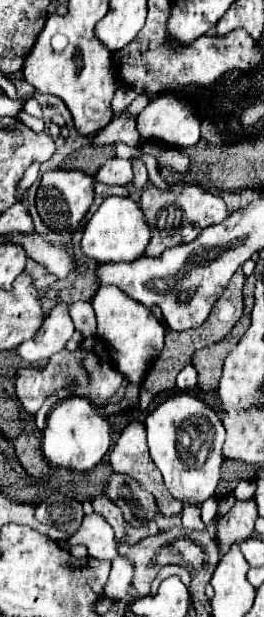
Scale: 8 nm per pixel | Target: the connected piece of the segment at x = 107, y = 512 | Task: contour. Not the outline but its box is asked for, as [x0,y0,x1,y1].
[92,497,126,547]

